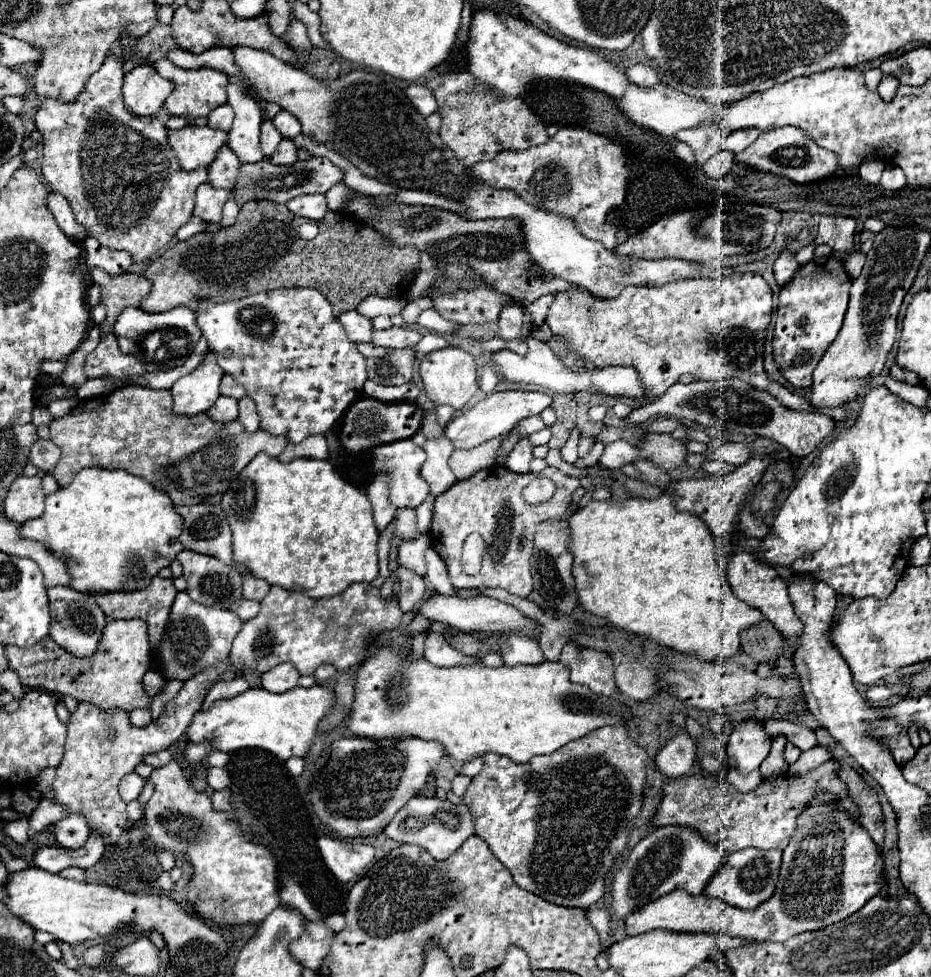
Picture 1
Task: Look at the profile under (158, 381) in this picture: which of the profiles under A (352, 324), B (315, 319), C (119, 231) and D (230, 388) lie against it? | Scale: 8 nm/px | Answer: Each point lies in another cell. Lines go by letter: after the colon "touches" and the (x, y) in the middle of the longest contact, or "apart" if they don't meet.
A: apart
B: touches (206, 341)
C: apart
D: apart

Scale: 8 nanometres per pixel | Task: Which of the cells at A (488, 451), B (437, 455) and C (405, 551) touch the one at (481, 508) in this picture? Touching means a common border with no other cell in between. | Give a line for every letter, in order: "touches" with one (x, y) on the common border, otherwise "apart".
A: touches (476, 472)
B: touches (448, 488)
C: touches (430, 539)

